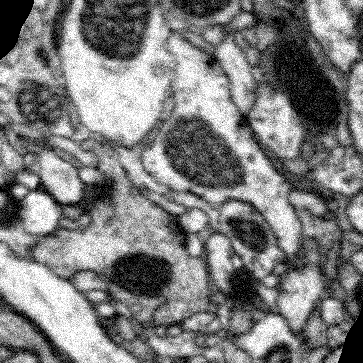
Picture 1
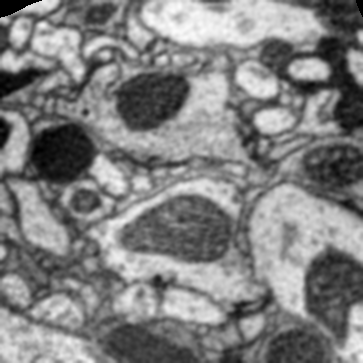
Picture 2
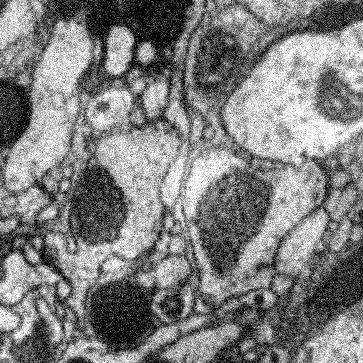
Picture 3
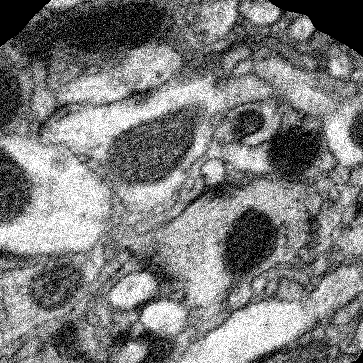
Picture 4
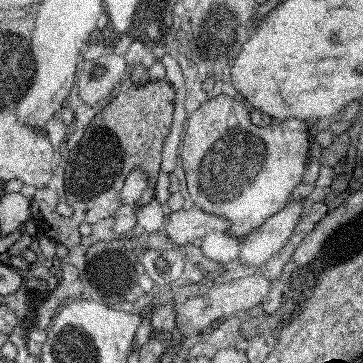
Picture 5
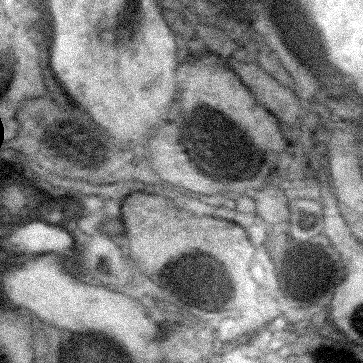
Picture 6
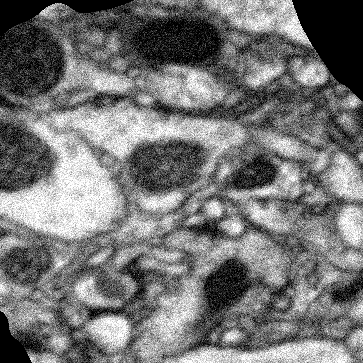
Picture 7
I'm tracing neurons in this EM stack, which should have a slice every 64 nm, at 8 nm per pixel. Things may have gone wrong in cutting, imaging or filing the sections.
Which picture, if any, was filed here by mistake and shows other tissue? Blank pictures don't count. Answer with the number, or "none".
none

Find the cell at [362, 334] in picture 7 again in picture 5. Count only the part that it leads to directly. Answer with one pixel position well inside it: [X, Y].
[4, 281]

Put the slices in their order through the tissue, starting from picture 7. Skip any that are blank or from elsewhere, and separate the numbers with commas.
7, 1, 4, 2, 3, 6, 5

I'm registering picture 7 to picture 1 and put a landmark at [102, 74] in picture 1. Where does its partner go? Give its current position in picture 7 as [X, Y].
[41, 196]

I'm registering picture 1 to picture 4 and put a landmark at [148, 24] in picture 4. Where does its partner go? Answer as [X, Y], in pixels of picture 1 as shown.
[317, 112]

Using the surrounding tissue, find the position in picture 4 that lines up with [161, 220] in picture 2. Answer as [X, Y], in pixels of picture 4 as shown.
[175, 146]

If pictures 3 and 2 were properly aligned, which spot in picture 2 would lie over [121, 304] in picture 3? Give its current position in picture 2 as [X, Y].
[69, 150]

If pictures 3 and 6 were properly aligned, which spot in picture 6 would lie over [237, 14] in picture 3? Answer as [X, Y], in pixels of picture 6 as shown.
[26, 118]

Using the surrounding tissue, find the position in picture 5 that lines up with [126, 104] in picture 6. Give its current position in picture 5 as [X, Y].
[261, 74]

